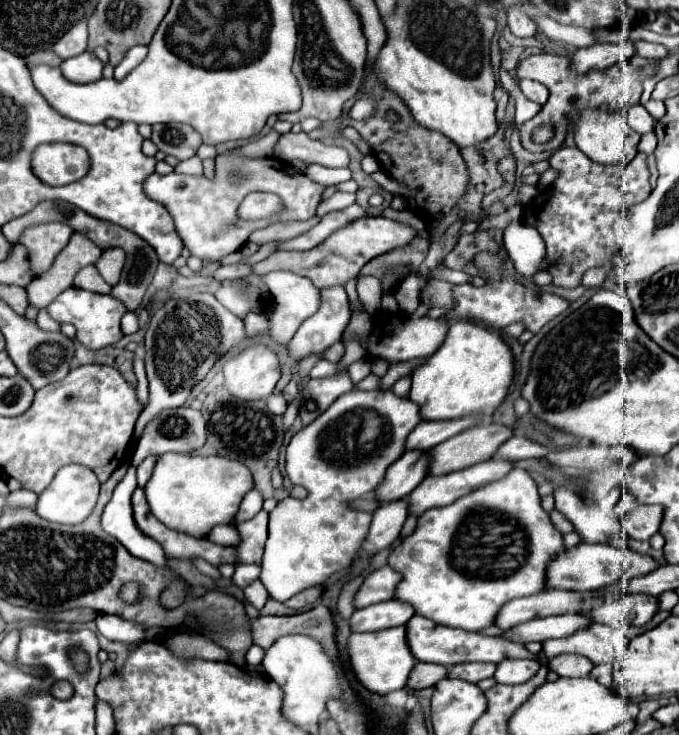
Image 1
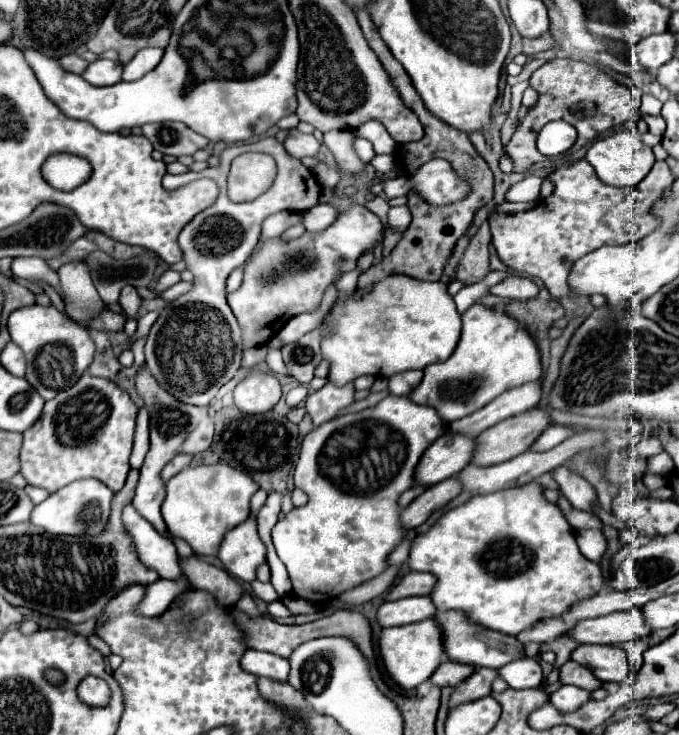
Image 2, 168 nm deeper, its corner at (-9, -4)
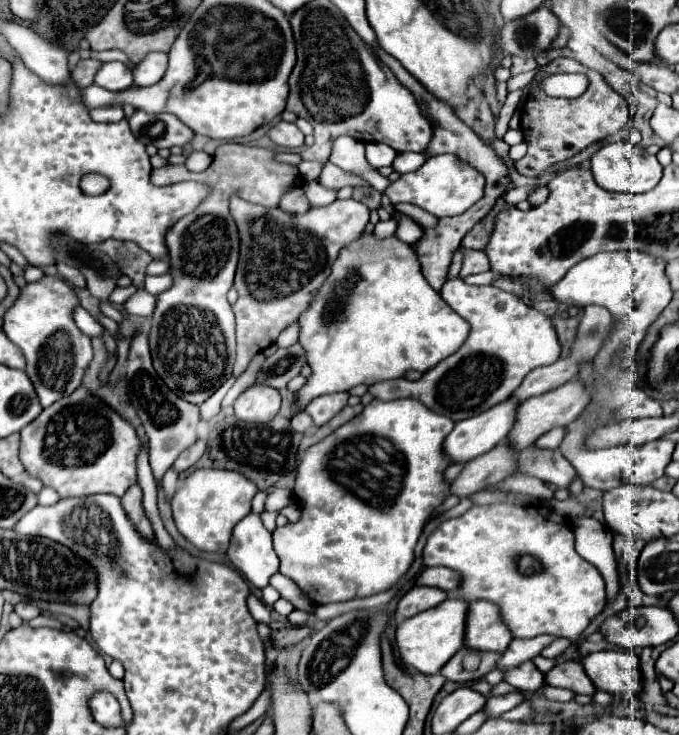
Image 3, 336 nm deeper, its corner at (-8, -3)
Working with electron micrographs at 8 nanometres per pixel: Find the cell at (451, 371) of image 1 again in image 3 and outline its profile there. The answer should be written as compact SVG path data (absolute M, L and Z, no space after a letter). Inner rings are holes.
M453 279L441 287L441 297L471 325L465 343L457 353L425 371L417 381L389 379L371 385L369 393L373 397L381 401L413 397L435 413L463 421L505 401L529 371L559 359L561 347L551 319L525 305L517 295L493 285L473 287L461 279Z

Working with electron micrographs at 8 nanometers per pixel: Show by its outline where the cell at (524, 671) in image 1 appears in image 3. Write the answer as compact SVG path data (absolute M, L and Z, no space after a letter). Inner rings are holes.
M525 661L517 667L505 669L503 677L517 691L537 691L543 685L543 673L531 661Z

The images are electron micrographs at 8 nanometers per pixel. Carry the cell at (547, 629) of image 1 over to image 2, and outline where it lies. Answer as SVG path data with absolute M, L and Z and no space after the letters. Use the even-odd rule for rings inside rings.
M630 608L626 612L612 612L606 616L590 618L578 622L578 626L568 632L582 644L626 644L638 638L646 638L650 626L640 608Z

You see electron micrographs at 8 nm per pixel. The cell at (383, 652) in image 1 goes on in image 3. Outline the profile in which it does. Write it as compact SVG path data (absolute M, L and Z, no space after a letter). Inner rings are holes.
M449 597L437 607L401 621L395 631L395 645L401 663L411 673L423 673L423 675L437 673L463 647L465 613L467 613L467 601L461 601L459 597Z

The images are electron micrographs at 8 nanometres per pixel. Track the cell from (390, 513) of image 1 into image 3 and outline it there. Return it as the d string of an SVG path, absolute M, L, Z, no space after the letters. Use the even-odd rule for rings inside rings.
M497 445L481 457L465 463L459 477L449 483L449 495L463 499L485 489L491 483L501 483L509 475L509 471L513 471L513 463L513 451L509 451L509 447Z

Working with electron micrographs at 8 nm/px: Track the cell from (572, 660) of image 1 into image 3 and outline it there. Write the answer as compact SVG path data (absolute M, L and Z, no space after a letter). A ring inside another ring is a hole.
M565 661L555 665L545 675L545 681L551 687L565 687L565 689L571 689L573 693L585 693L585 695L595 693L595 685L589 681L579 661Z

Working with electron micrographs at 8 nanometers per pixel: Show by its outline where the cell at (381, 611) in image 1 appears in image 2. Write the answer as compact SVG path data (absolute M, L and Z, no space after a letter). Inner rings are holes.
M414 596L414 598L384 602L378 610L378 622L382 628L404 626L404 624L426 620L434 614L436 614L434 602L428 596Z

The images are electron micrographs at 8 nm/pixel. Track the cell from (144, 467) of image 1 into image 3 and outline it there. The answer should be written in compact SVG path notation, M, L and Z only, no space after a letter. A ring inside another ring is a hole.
M199 439L193 447L189 447L189 449L185 449L177 459L175 459L175 463L173 463L173 469L177 471L177 473L181 473L181 471L185 471L185 469L189 469L191 465L195 465L199 459L201 459L201 455L203 455L203 451L205 451L205 439Z

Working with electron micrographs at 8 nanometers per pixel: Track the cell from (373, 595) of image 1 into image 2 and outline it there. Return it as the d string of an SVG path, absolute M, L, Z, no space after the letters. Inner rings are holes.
M408 572L398 586L394 586L388 594L386 600L400 600L400 598L408 598L408 596L424 596L430 594L432 588L436 584L436 576L434 574L426 574L426 572Z

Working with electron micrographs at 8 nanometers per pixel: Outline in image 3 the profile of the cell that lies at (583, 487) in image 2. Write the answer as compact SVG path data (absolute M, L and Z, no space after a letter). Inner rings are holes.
M529 447L529 451L521 451L519 455L521 471L533 477L539 477L545 483L555 487L569 487L577 479L575 467L561 455L559 449L537 449Z

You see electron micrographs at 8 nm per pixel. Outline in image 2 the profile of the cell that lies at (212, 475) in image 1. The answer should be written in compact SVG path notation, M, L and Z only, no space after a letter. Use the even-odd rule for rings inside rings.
M228 464L214 466L190 466L174 476L166 484L166 500L162 504L162 516L168 530L184 538L194 554L216 556L222 536L242 524L250 514L250 498L258 490L258 484L248 472L232 468Z

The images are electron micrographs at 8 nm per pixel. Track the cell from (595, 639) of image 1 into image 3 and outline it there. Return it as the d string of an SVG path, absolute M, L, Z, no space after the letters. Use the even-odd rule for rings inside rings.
M597 651L585 655L581 663L597 689L603 689L613 695L629 697L633 709L641 707L637 695L643 685L641 685L641 669L639 669L637 653Z

